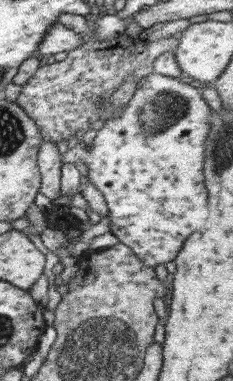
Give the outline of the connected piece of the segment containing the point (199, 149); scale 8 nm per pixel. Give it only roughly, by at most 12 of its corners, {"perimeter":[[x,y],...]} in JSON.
{"perimeter":[[154,73],[82,161],[146,266],[210,217],[210,105]]}

